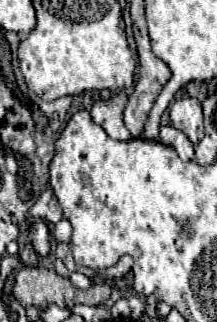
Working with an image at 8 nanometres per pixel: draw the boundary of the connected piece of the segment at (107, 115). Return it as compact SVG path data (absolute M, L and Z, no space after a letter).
M114 96L110 100L100 100L92 106L92 120L106 130L106 134L114 140L130 140L132 134L122 122L122 108L126 104L126 96Z

